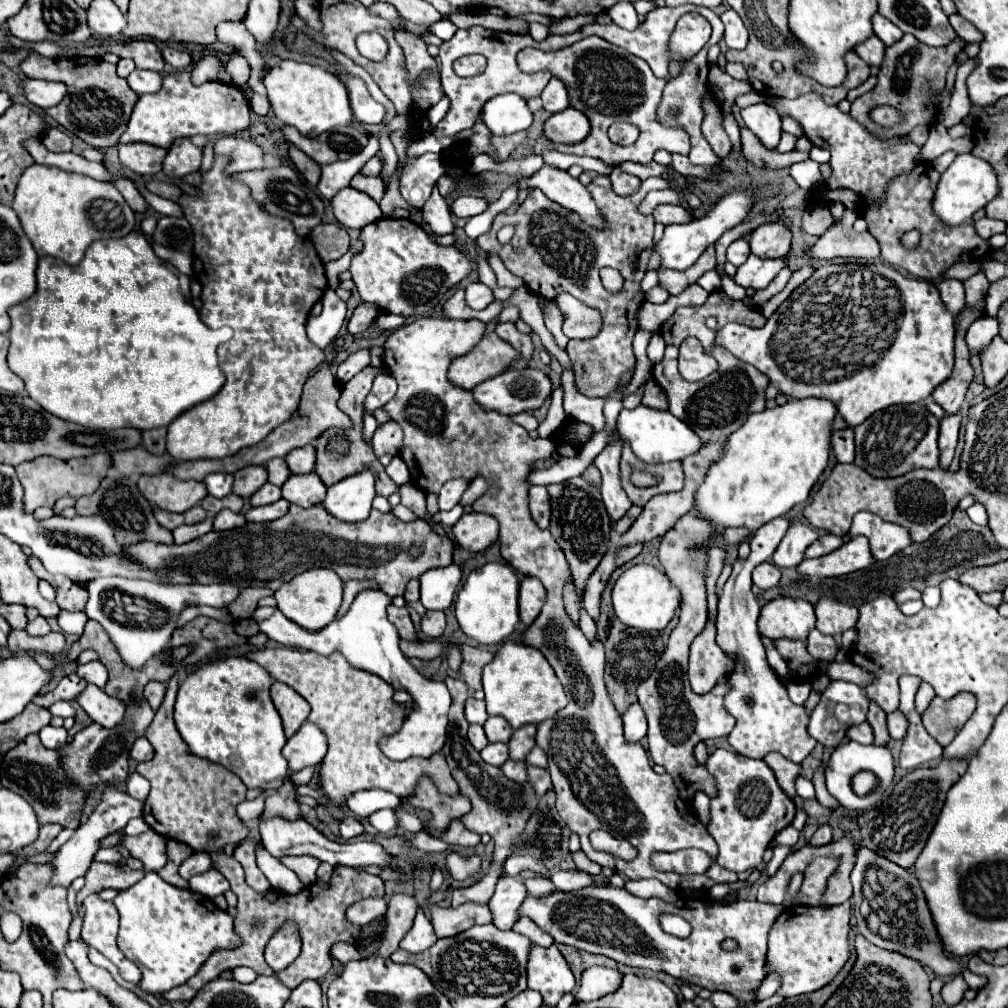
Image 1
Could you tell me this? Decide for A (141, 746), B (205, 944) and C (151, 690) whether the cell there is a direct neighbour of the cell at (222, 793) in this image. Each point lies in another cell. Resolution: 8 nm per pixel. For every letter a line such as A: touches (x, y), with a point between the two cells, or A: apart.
A: touches (153, 749)
B: touches (158, 833)
C: touches (163, 698)

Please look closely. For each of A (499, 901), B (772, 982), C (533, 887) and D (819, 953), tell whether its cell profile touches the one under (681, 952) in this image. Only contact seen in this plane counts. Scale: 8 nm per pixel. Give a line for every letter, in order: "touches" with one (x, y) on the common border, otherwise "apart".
A: touches (521, 904)
B: touches (759, 987)
C: touches (541, 897)
D: touches (767, 942)

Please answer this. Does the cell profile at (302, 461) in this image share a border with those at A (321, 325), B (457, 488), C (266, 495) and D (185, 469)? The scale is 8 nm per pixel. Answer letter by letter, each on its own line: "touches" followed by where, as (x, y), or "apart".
A: apart
B: apart
C: apart
D: touches (297, 447)

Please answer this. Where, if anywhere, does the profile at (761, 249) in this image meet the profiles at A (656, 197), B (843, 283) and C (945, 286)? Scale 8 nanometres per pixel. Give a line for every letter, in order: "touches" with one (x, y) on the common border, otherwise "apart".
A: apart
B: apart
C: apart

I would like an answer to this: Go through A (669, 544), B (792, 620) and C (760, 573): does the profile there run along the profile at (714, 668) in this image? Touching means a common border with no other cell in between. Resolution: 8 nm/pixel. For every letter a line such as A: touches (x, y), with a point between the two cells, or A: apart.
A: touches (688, 666)
B: apart
C: apart

